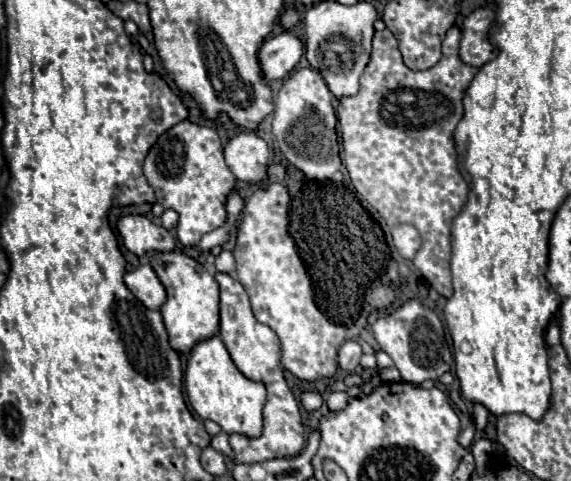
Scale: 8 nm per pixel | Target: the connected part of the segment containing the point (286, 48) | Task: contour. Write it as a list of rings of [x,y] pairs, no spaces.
[[[283,32],[271,38],[265,38],[259,48],[259,66],[263,80],[279,80],[287,76],[303,56],[303,44],[299,36]]]

